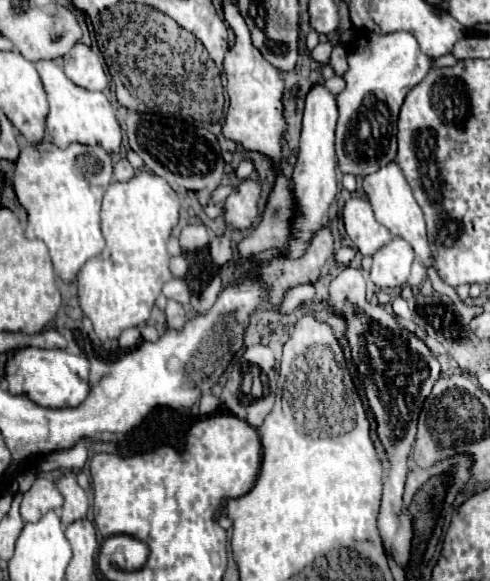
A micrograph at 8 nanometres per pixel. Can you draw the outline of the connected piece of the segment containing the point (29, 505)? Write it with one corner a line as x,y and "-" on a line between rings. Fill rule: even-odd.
36,479
32,487
24,493
22,505
20,505
20,515
24,523
34,523
38,521
44,513
50,509
62,507
62,495
56,489
56,485
50,479

